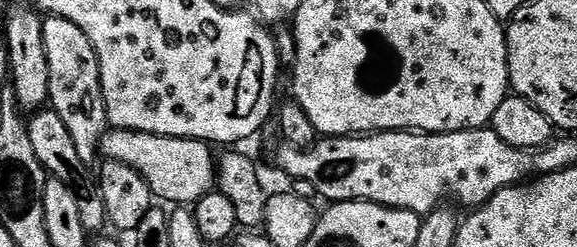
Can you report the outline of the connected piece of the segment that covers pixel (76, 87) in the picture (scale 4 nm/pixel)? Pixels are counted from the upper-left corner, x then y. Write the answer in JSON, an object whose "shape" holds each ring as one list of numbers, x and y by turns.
{"shape":[[52,16,44,19,45,54,49,54,49,101,50,107,61,116,65,127,73,136,73,143,83,160,94,161,94,156,100,155,99,143,103,141,104,132,108,131,107,107,103,97,103,74,99,67,99,59,89,42,89,38,72,20,63,16]]}

